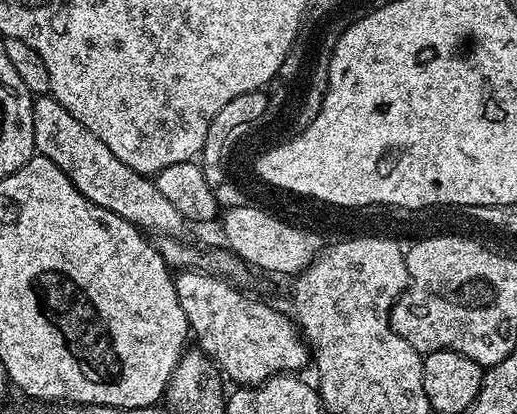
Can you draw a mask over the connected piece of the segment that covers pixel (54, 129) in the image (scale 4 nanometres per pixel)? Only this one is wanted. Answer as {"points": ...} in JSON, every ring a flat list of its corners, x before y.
{"points":[[37,97,32,107,36,154,54,160,54,164,66,172,70,184,74,184,74,188,78,188,88,202,122,216,130,224,140,227,141,231,153,230,156,236,176,236,181,233,186,220,178,208,174,208,174,204,170,204,170,200,158,192,155,181,149,175,134,172,134,168,122,164,122,160,118,160,118,156,114,156,114,152,110,152,110,148,106,148,106,144,102,144,94,132,90,132,90,128,74,120,74,116,70,116,70,112,66,112,56,98]]}

